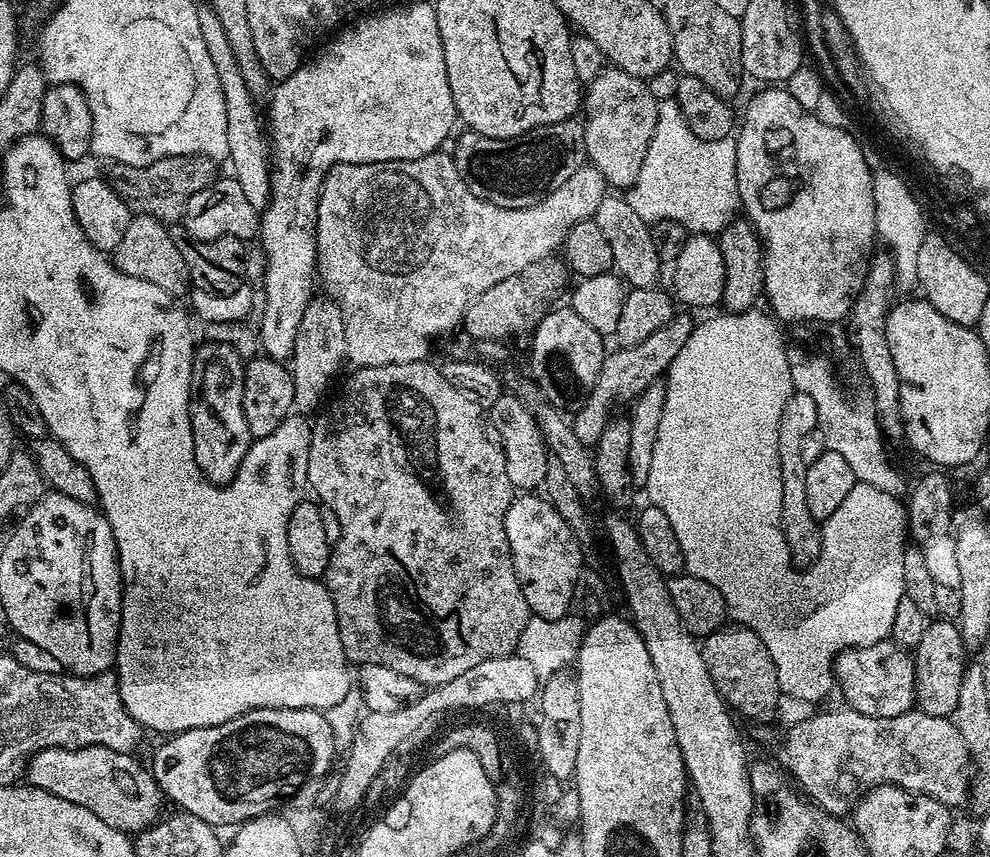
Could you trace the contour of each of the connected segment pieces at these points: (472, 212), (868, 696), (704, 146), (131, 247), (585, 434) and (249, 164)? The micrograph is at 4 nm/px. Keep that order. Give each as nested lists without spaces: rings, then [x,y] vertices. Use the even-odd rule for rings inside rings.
[[[437,150],[428,156],[413,160],[391,160],[390,162],[374,162],[373,164],[336,164],[328,171],[320,187],[318,210],[316,211],[316,262],[318,276],[328,289],[327,295],[340,305],[345,322],[345,357],[347,363],[356,368],[373,368],[374,366],[390,366],[402,362],[423,360],[432,348],[432,339],[435,336],[444,336],[455,328],[461,327],[464,311],[490,286],[498,286],[510,274],[518,274],[530,262],[541,260],[543,256],[551,256],[561,247],[568,232],[583,220],[593,219],[599,203],[606,195],[604,175],[598,169],[585,166],[574,170],[558,190],[546,194],[542,202],[534,202],[534,206],[525,208],[503,208],[494,206],[494,202],[486,202],[478,198],[478,194],[470,194],[470,190],[462,182],[458,170],[454,166],[451,155],[447,151]]]
[[[895,642],[875,644],[869,648],[847,648],[836,655],[834,665],[838,692],[844,695],[843,703],[867,716],[898,718],[898,714],[913,711],[916,702],[916,661]]]
[[[674,98],[659,101],[656,109],[658,110],[658,122],[654,126],[654,138],[650,138],[650,146],[646,150],[646,158],[642,158],[642,170],[638,170],[638,178],[634,182],[634,186],[627,189],[626,199],[640,218],[652,224],[663,224],[667,222],[669,224],[680,224],[692,234],[719,234],[731,220],[737,219],[738,216],[735,139],[729,138],[726,140],[719,140],[718,142],[706,142],[702,138],[698,138],[698,134],[694,134],[694,130],[690,130],[690,126],[686,126],[686,118],[682,118],[682,110]]]
[[[139,214],[133,215],[126,232],[118,240],[116,248],[111,251],[110,259],[118,270],[122,270],[122,274],[142,278],[142,282],[154,282],[154,286],[162,286],[166,294],[180,298],[189,291],[186,258],[182,258],[178,246],[174,246],[174,238],[165,221]]]
[[[676,314],[673,315],[670,322],[666,322],[666,326],[654,330],[654,334],[650,334],[650,338],[638,342],[638,346],[617,347],[616,352],[609,351],[605,355],[602,370],[598,374],[598,382],[594,382],[594,390],[590,390],[584,403],[575,409],[574,415],[571,417],[574,434],[582,443],[589,446],[595,445],[596,439],[600,437],[602,430],[606,430],[609,420],[614,415],[612,407],[615,404],[625,403],[624,405],[627,405],[640,396],[642,390],[646,390],[646,386],[650,386],[650,382],[654,382],[667,373],[674,358],[678,358],[678,350],[682,350],[682,346],[686,346],[686,338],[690,338],[693,327],[694,320],[688,316]]]
[[[206,4],[197,7],[198,22],[201,27],[202,38],[205,39],[206,50],[209,51],[210,59],[217,71],[218,82],[222,88],[223,102],[226,107],[226,144],[227,161],[232,166],[232,178],[238,182],[249,199],[249,203],[256,211],[263,211],[265,205],[271,200],[271,175],[270,154],[266,141],[266,134],[262,127],[262,120],[256,112],[256,100],[249,94],[246,82],[242,79],[241,71],[238,70],[234,52],[230,49],[230,42],[223,33],[222,22],[214,14],[212,8]]]

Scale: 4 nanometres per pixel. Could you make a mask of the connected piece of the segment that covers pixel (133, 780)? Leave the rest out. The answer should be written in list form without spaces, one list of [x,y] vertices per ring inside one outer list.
[[[86,746],[85,748],[47,748],[35,752],[29,759],[26,769],[26,780],[31,787],[46,790],[58,798],[66,798],[66,802],[74,802],[74,806],[86,806],[90,814],[98,814],[106,826],[114,826],[120,832],[135,834],[151,828],[161,819],[165,811],[166,797],[160,791],[155,778],[147,767],[136,761],[135,755],[110,750],[106,746]]]

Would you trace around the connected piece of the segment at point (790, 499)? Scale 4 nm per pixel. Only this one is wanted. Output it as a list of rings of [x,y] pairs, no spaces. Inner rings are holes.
[[[793,391],[792,397],[782,410],[782,418],[778,422],[778,462],[782,474],[782,530],[792,551],[793,557],[808,556],[815,558],[820,555],[821,525],[810,514],[806,507],[806,470],[808,465],[801,459],[802,442],[810,430],[818,427],[816,423],[816,407],[808,394]]]

